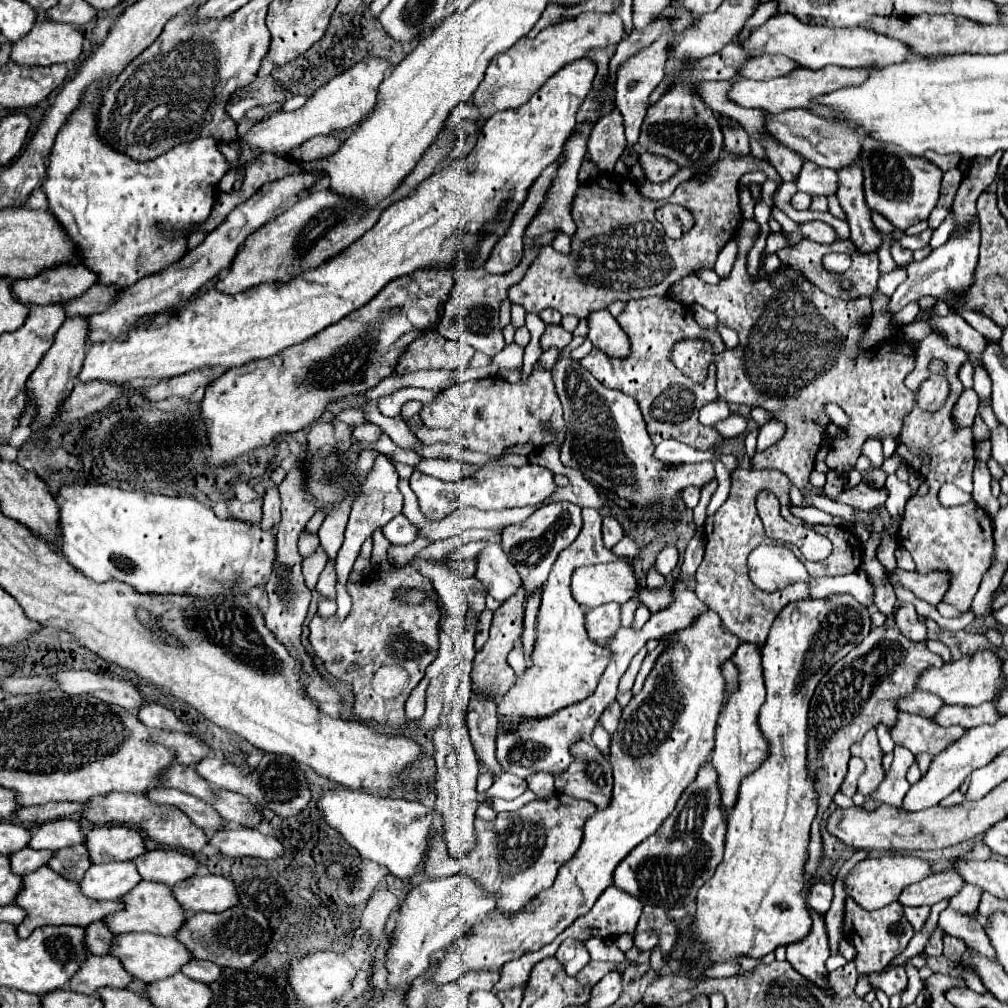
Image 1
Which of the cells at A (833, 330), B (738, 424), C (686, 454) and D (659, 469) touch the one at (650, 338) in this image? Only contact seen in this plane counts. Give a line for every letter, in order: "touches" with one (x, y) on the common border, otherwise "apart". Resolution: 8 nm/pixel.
A: touches (716, 378)
B: touches (720, 434)
C: touches (685, 443)
D: touches (623, 393)

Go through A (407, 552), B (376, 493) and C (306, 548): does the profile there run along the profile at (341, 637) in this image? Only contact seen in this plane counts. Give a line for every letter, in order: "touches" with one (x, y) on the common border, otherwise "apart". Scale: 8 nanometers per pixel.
A: touches (402, 565)
B: touches (350, 604)
C: apart

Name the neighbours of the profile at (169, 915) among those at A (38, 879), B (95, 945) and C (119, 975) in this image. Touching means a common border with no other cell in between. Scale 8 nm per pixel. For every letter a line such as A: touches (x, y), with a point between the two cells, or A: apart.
A: touches (114, 912)
B: touches (108, 927)
C: apart

